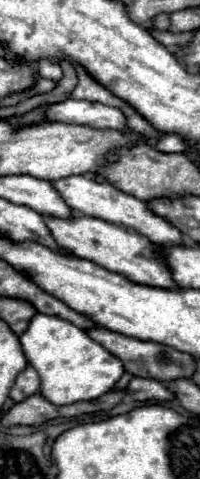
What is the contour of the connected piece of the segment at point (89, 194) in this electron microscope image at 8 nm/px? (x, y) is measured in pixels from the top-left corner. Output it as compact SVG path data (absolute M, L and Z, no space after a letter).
M66 176L60 180L54 180L52 186L58 190L58 194L62 196L62 200L70 206L70 210L86 214L86 216L94 216L112 224L122 224L126 228L132 228L136 232L140 232L142 236L146 236L150 242L154 244L162 244L162 246L174 246L182 242L182 232L178 232L178 228L174 228L172 224L168 224L164 218L154 216L146 204L118 188L114 188L108 182L96 182L94 178L86 178L86 176Z

